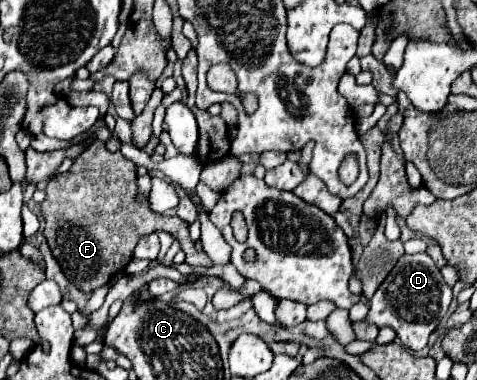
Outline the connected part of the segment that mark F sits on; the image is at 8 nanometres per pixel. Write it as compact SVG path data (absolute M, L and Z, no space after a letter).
M95 139L73 161L67 173L55 175L45 187L47 197L41 203L41 213L45 217L45 239L65 277L83 293L91 293L123 273L127 263L133 259L133 249L139 239L159 229L165 229L179 241L181 249L187 253L189 265L213 265L205 253L193 249L189 223L179 217L153 213L147 209L147 199L137 199L135 179L135 163L125 159L119 151L107 151L105 143Z

